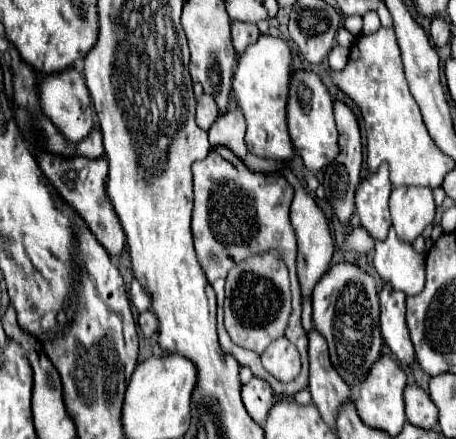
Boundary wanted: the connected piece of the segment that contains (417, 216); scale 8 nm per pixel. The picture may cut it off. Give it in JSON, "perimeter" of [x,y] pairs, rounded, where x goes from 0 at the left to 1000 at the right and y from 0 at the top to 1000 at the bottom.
{"perimeter":[[[864,428],[855,446],[860,515],[882,551],[904,556],[934,515],[952,510],[956,460],[947,433]]]}

